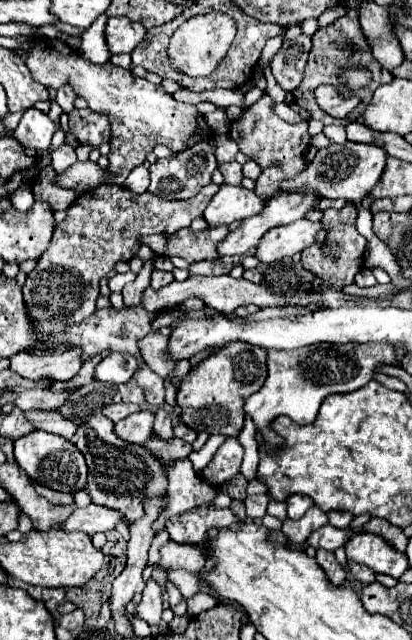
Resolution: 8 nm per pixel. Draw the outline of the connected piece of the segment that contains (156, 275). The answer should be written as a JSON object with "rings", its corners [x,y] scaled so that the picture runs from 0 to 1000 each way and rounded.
{"rings":[[[371,423],[367,427],[367,448],[376,448],[376,452],[391,452],[396,445],[405,445],[405,442],[415,442],[420,438],[417,425]]]}

